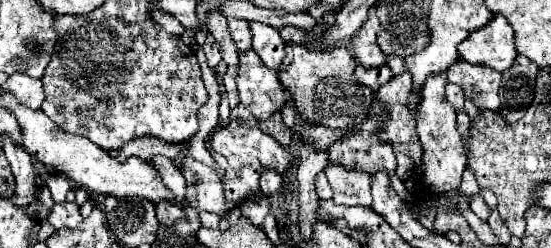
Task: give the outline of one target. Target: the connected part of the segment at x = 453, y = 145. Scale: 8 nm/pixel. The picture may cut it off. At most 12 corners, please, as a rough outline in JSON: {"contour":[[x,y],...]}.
{"contour":[[445,74],[427,78],[417,114],[421,182],[457,188],[467,156]]}

